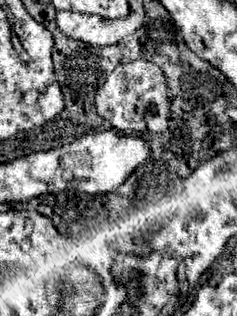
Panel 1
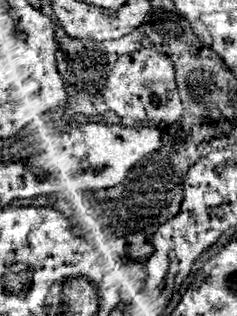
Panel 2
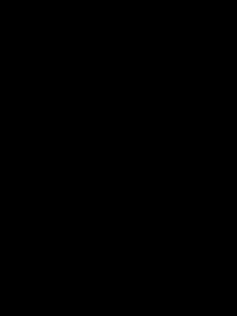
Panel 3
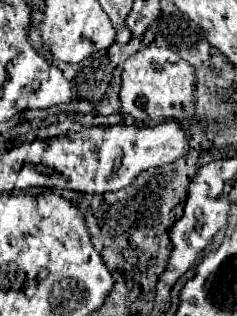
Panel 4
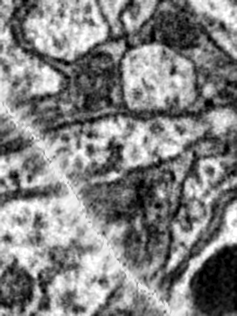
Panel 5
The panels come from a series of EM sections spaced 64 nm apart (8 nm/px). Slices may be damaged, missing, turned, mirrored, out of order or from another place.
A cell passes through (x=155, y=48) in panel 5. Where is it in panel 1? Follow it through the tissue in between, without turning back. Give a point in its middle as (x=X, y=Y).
(x=136, y=99)

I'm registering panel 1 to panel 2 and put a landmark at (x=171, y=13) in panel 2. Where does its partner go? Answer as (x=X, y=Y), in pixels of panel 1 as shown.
(x=169, y=21)

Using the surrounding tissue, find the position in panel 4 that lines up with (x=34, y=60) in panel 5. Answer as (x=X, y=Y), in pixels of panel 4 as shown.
(x=39, y=65)

